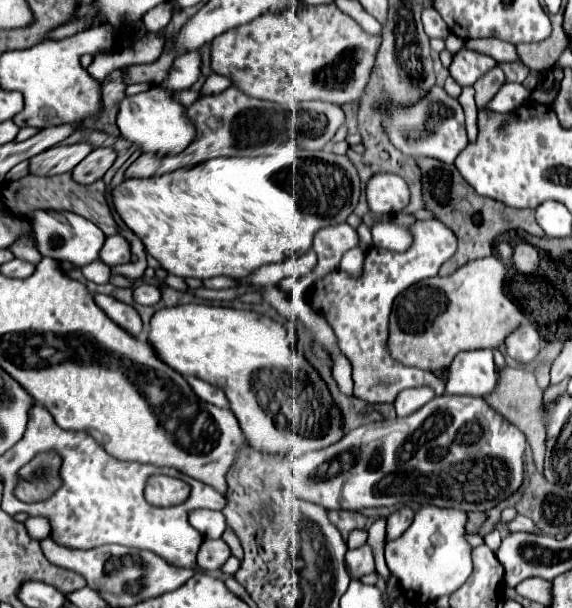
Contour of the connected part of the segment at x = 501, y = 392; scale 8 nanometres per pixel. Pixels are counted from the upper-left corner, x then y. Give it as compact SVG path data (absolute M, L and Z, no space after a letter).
M513 362L499 372L499 382L497 382L497 388L491 392L491 396L485 396L485 402L493 410L497 410L497 414L511 420L513 426L517 426L525 434L527 446L533 452L533 464L537 472L543 470L543 454L545 454L545 424L541 418L541 396L543 396L543 390L537 386L535 376L525 366L519 366Z

